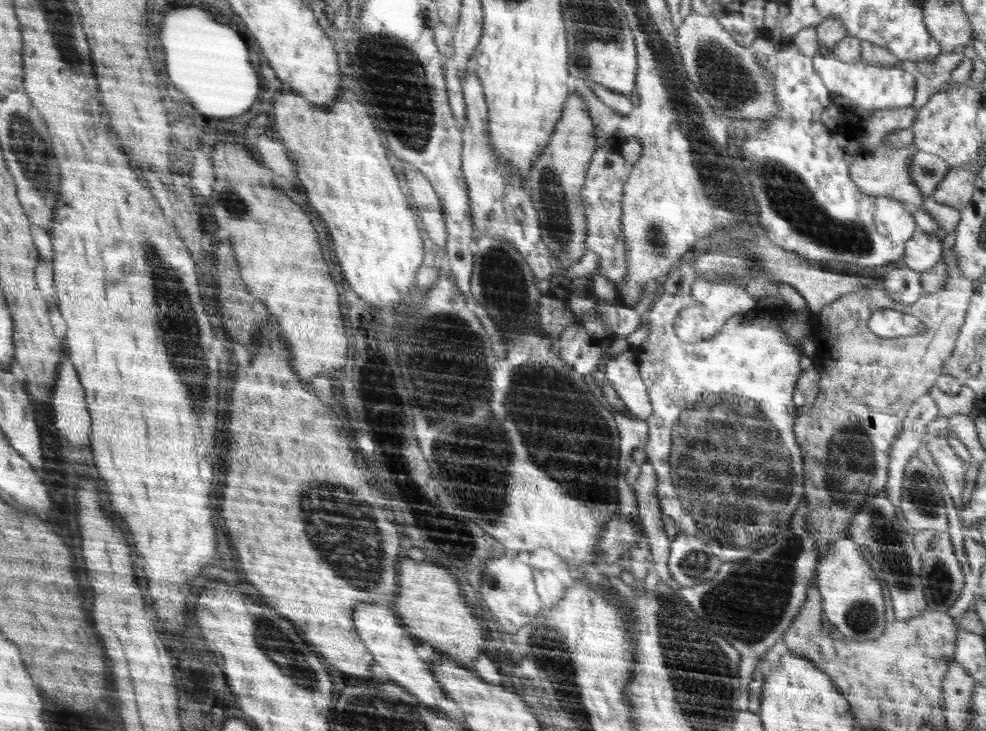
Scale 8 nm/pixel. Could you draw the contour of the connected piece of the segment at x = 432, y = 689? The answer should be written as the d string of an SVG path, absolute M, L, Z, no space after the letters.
M378 604L360 606L360 610L356 610L356 630L360 630L360 638L368 642L368 650L376 654L376 662L386 670L386 674L398 684L402 684L404 688L408 688L410 694L416 694L420 702L424 702L430 708L436 708L438 698L446 698L446 692L440 688L440 684L432 676L430 664L416 656L416 642L408 634L408 630L400 624L394 610L378 606Z

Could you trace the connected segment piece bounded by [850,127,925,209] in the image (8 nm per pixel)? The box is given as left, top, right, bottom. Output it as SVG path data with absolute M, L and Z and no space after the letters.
M911 127L893 131L886 137L884 136L884 141L887 146L891 145L891 149L880 149L878 146L860 160L857 159L850 168L851 178L855 181L856 186L866 194L895 198L913 209L922 207L925 198L910 177L910 169L908 169L912 163L912 158L915 156L912 152L914 133Z

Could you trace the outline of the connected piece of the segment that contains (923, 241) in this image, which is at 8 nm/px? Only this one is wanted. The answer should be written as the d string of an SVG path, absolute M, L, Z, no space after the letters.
M922 229L917 230L907 242L907 252L904 253L905 266L912 272L920 272L932 268L942 258L942 238Z

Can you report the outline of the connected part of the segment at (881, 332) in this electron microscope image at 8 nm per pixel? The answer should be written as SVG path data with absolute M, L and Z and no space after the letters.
M890 309L876 312L870 318L869 327L880 338L910 337L926 332L926 326L915 315Z

